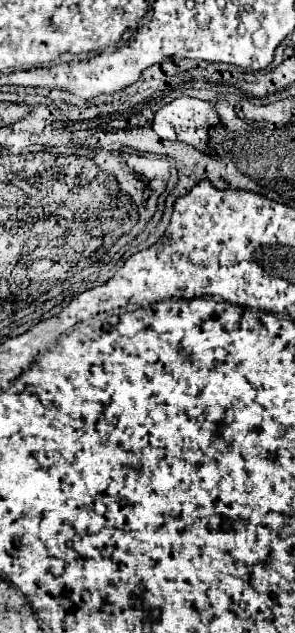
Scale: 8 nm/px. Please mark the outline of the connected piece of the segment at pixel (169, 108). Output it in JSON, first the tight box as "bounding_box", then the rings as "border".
{"bounding_box":[152,97,218,153],"border":[[[180,97],[154,113],[152,127],[162,139],[184,141],[208,153],[208,127],[216,123],[218,115],[212,103],[192,97]]]}

